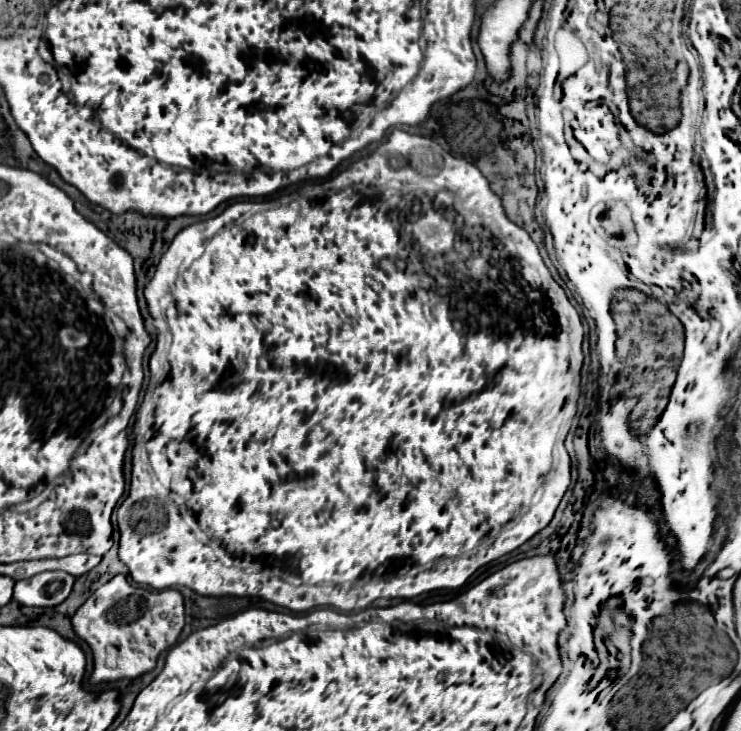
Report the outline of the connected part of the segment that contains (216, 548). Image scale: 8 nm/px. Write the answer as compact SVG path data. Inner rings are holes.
M397 129L397 131L393 131L393 133L391 133L391 137L389 137L389 139L387 139L387 141L385 141L385 143L383 143L383 145L379 145L379 147L377 147L377 149L375 149L375 151L373 151L373 153L371 153L371 155L369 155L369 157L363 157L363 159L357 159L357 161L355 161L355 163L351 163L351 165L349 165L349 167L347 167L347 169L345 169L345 171L341 171L341 173L337 173L337 175L333 175L333 177L327 177L327 179L325 179L325 181L321 181L321 183L307 183L307 185L305 185L305 187L309 187L309 189L303 189L303 187L301 187L301 189L297 189L297 191L295 191L295 193L293 193L293 195L285 195L285 197L279 197L279 199L277 199L277 201L237 201L237 203L233 203L233 205L231 205L231 207L227 207L227 209L225 209L225 211L223 211L223 213L221 213L221 215L219 215L219 217L213 217L213 219L205 219L205 221L199 221L199 223L193 223L193 225L189 225L189 227L185 227L185 229L183 229L183 231L179 231L179 233L177 233L177 237L175 237L175 239L173 239L173 243L171 243L171 247L169 247L169 249L167 249L167 253L165 253L165 255L163 255L163 257L161 257L161 263L159 263L159 264L158 264L158 265L157 265L157 267L156 267L156 271L155 271L155 274L154 274L154 276L153 276L153 278L152 278L152 279L151 279L151 281L150 281L150 282L149 282L149 283L148 283L148 284L147 284L147 285L146 285L146 287L145 287L145 289L144 289L144 297L145 297L145 299L147 299L147 303L149 303L149 311L151 311L151 315L153 315L153 317L155 317L155 329L156 329L156 332L157 332L157 337L156 337L156 342L157 342L157 343L156 343L156 347L155 347L155 349L154 349L154 350L155 350L155 351L154 351L154 352L153 352L153 355L151 355L151 357L150 357L150 360L149 360L149 368L151 368L151 381L149 381L149 389L147 389L147 393L145 393L145 399L143 399L143 402L142 402L142 403L141 403L141 405L140 405L140 406L139 406L139 407L138 407L138 408L137 408L137 410L136 410L136 412L135 412L135 417L136 417L136 421L135 421L135 425L134 425L134 435L135 435L135 447L133 447L133 475L131 475L131 489L129 489L129 497L127 497L127 499L125 499L125 501L123 501L123 503L121 503L121 507L119 507L119 509L117 509L117 525L119 525L119 531L121 531L121 541L119 541L119 559L121 559L121 561L123 561L123 563L125 563L125 565L127 565L127 567L129 567L129 571L131 571L131 577L133 577L133 581L135 581L135 583L143 583L143 585L149 585L149 587L153 587L153 589L167 589L167 587L177 587L177 585L183 585L183 587L189 587L189 589L193 589L193 591L195 591L195 593L199 593L199 595L233 595L233 597L261 597L261 599L267 599L267 601L271 601L271 603L275 603L275 605L279 605L279 607L287 607L287 609L291 609L291 611L295 611L295 613L303 613L303 611L309 611L309 609L313 609L313 607L323 607L323 605L331 605L331 607L337 607L337 609L343 609L343 611L363 611L363 609L366 609L366 608L367 608L367 607L369 607L369 606L371 606L371 603L373 603L373 601L375 601L375 599L379 599L379 597L383 597L383 599L413 599L413 597L417 597L417 595L421 595L421 593L429 593L429 591L435 591L435 589L457 589L457 587L461 587L461 585L463 585L463 583L465 583L465 581L467 581L467 579L469 579L469 577L471 577L471 575L473 575L473 573L475 573L475 571L477 571L477 570L478 570L478 569L479 569L479 568L480 568L480 567L482 567L482 566L484 566L484 565L486 565L486 564L488 564L488 563L491 563L491 561L495 561L495 559L499 559L499 557L503 557L503 555L507 555L507 553L511 553L511 551L513 551L513 549L517 549L517 547L521 547L521 545L523 545L523 543L525 543L525 541L529 541L529 539L531 539L531 537L533 537L533 535L535 535L535 533L539 533L539 531L541 531L541 529L543 529L543 527L547 527L547 525L549 525L549 521L551 521L551 519L553 519L553 513L555 513L555 509L557 509L557 505L559 505L559 501L561 501L561 497L563 497L563 493L565 493L565 491L567 491L567 487L569 487L569 481L571 481L571 479L569 479L569 467L571 467L571 465L569 465L569 455L567 455L567 451L565 451L565 445L563 445L563 441L565 441L565 437L567 437L567 433L569 433L569 429L571 429L571 423L573 423L573 417L575 417L575 413L577 413L577 401L579 401L579 395L581 395L581 365L583 365L583 351L581 351L581 343L583 343L583 323L581 323L581 319L579 319L579 313L577 313L577 309L575 309L575 307L573 307L573 305L571 305L571 303L569 303L569 299L567 299L567 295L565 295L565 291L563 291L563 289L561 289L561 287L559 287L559 283L557 283L557 281L555 281L555 279L553 279L553 277L551 277L551 273L549 273L549 269L547 269L547 267L545 267L545 263L543 263L543 259L541 259L541 255L539 255L539 249L537 249L537 245L535 245L535 243L533 243L533 239L531 239L531 237L529 237L529 233L527 233L527 231L525 231L525 229L521 229L521 227L519 227L519 225L515 225L515 223L511 223L511 221L509 221L509 219L507 219L507 215L505 215L505 209L503 209L503 203L501 203L501 199L499 199L499 195L497 195L497 193L493 193L493 189L491 189L491 187L489 187L489 181L487 181L487 179L485 179L485 177L483 177L483 175L481 175L481 171L479 171L479 169L477 169L477 165L475 165L475 163L473 163L473 160L468 160L468 159L465 159L465 157L463 157L463 155L458 155L458 154L457 154L457 155L456 155L456 154L454 154L454 153L453 153L453 152L451 152L451 151L447 151L447 150L445 150L445 149L443 149L443 147L441 147L441 145L439 145L439 143L437 143L437 142L436 142L436 141L435 141L435 140L434 140L434 139L429 139L429 137L421 137L421 135L411 135L411 133L407 133L407 131L401 131L401 129ZM463 449L471 449L471 453L475 453L475 449L479 449L479 469L471 469L471 473L479 473L479 481L471 481L471 485L455 485L455 481L447 481L447 469L455 469L455 465L451 465L451 457L455 457L455 453L463 453ZM537 489L541 489L541 497L539 497L539 501L537 501L537 503L535 503L535 505L531 505L531 501L533 501L533 495L535 495L535 491L537 491ZM429 563L433 563L433 567L431 567L431 569L423 569L423 567L427 567L427 565L429 565ZM411 569L415 569L415 571L419 571L419 569L423 569L423 571L419 571L419 573L417 573L417 575L415 575L415 577L409 577L409 579L403 579L403 577L405 577L405 575L407 575L407 573L409 573L409 571L411 571Z

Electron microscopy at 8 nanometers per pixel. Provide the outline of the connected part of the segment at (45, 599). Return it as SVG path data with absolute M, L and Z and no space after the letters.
M63 571L39 573L31 579L15 583L13 599L27 607L55 607L67 599L75 577Z

